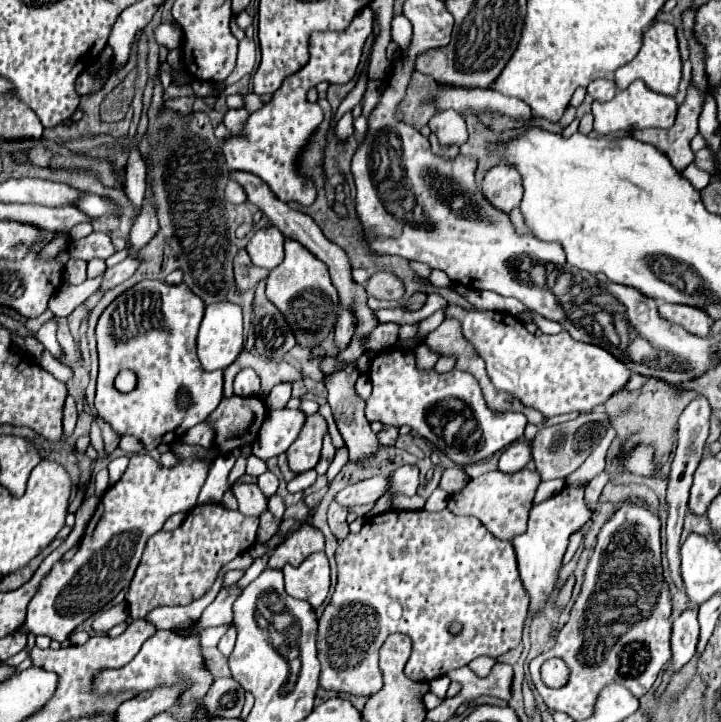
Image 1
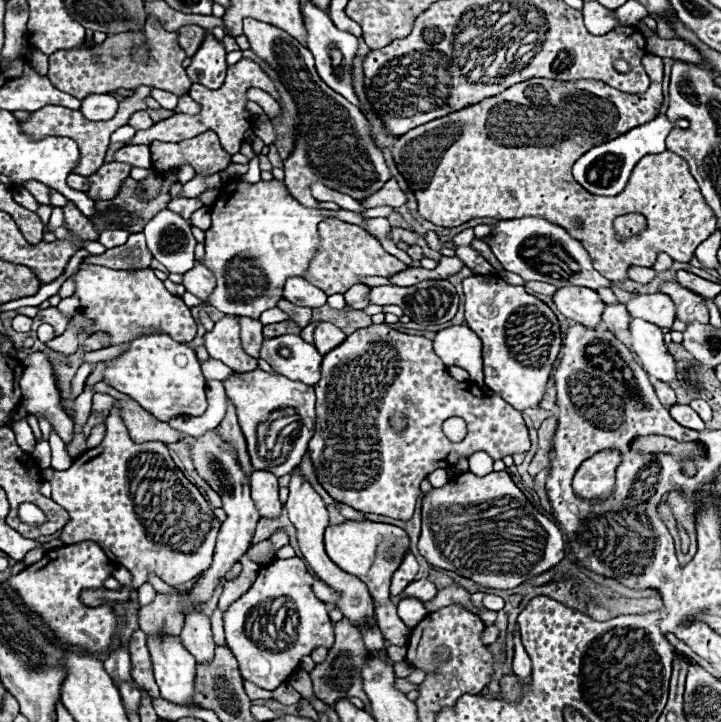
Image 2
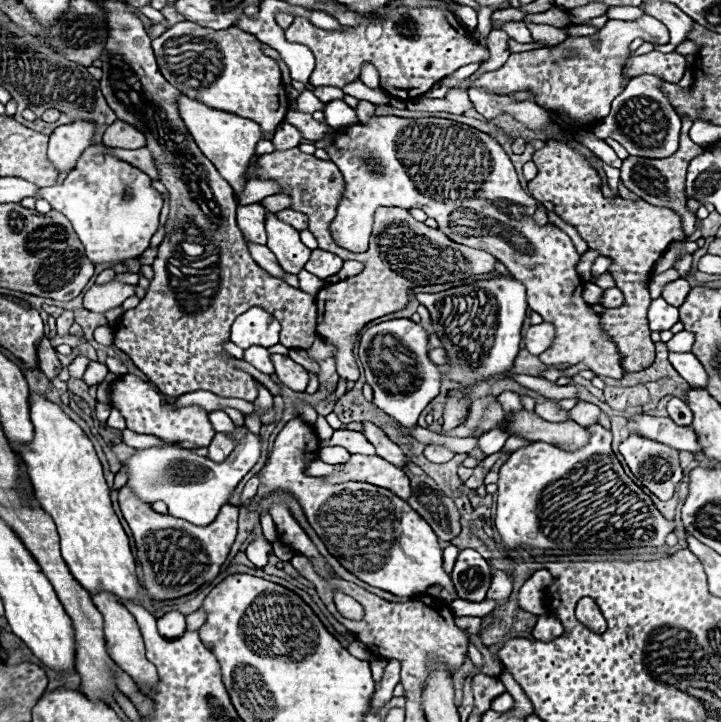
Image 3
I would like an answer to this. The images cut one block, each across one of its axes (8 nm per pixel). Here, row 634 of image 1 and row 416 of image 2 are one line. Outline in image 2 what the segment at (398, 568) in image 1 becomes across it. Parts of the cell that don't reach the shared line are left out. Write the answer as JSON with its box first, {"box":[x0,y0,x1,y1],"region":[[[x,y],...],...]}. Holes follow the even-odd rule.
{"box":[308,324,530,520],"region":[[[372,324],[370,328],[356,330],[340,346],[324,354],[322,378],[314,386],[316,390],[316,434],[310,440],[308,456],[312,460],[316,480],[322,488],[340,504],[346,504],[364,514],[380,514],[396,520],[408,520],[414,514],[416,498],[420,494],[420,482],[438,468],[452,468],[460,456],[474,452],[488,452],[494,460],[530,450],[528,428],[518,410],[506,404],[500,396],[486,396],[474,382],[456,382],[442,360],[432,350],[432,340],[422,336],[402,334],[386,324]],[[402,412],[408,418],[408,428],[398,434],[390,428],[390,416]],[[458,416],[466,422],[466,438],[452,444],[444,432],[444,420]]]}

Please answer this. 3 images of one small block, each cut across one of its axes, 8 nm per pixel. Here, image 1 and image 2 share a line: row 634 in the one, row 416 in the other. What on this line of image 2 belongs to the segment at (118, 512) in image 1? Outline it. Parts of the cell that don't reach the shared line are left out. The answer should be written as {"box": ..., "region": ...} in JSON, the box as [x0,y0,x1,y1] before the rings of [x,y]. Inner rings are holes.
{"box":[20,352,74,444],"region":[[[36,352],[24,358],[22,366],[24,366],[22,378],[20,378],[22,404],[36,418],[46,416],[52,428],[58,432],[58,436],[68,444],[74,436],[74,424],[72,424],[72,418],[62,408],[62,400],[60,400],[48,358]]]}

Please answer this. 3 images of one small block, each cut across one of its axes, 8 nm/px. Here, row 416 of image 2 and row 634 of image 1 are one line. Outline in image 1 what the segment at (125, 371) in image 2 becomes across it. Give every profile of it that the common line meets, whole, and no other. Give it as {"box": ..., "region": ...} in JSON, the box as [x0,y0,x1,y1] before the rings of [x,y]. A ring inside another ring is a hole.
{"box":[94,630,212,702],"region":[[[158,630],[152,638],[148,638],[144,642],[142,650],[134,656],[134,660],[130,664],[126,664],[124,668],[118,668],[118,670],[102,670],[100,674],[96,674],[94,690],[98,694],[104,694],[108,690],[110,692],[118,692],[118,690],[146,692],[146,690],[154,690],[156,686],[176,684],[184,678],[190,678],[194,682],[194,686],[180,696],[182,702],[202,698],[212,684],[212,674],[204,666],[204,656],[200,652],[198,640],[194,636],[180,636],[170,630]]]}

